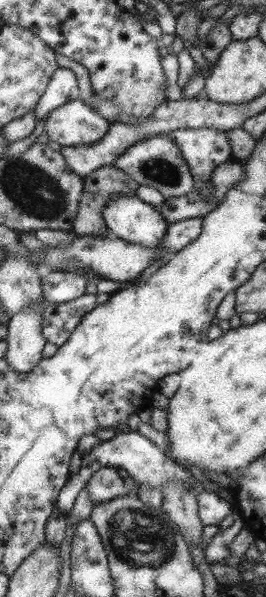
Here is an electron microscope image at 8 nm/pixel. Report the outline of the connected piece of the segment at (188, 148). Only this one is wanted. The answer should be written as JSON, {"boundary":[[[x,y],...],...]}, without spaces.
{"boundary":[[[196,128],[174,130],[166,136],[174,142],[174,146],[180,148],[182,160],[186,160],[188,172],[194,182],[194,192],[210,200],[214,168],[232,158],[226,132],[214,128]]]}

